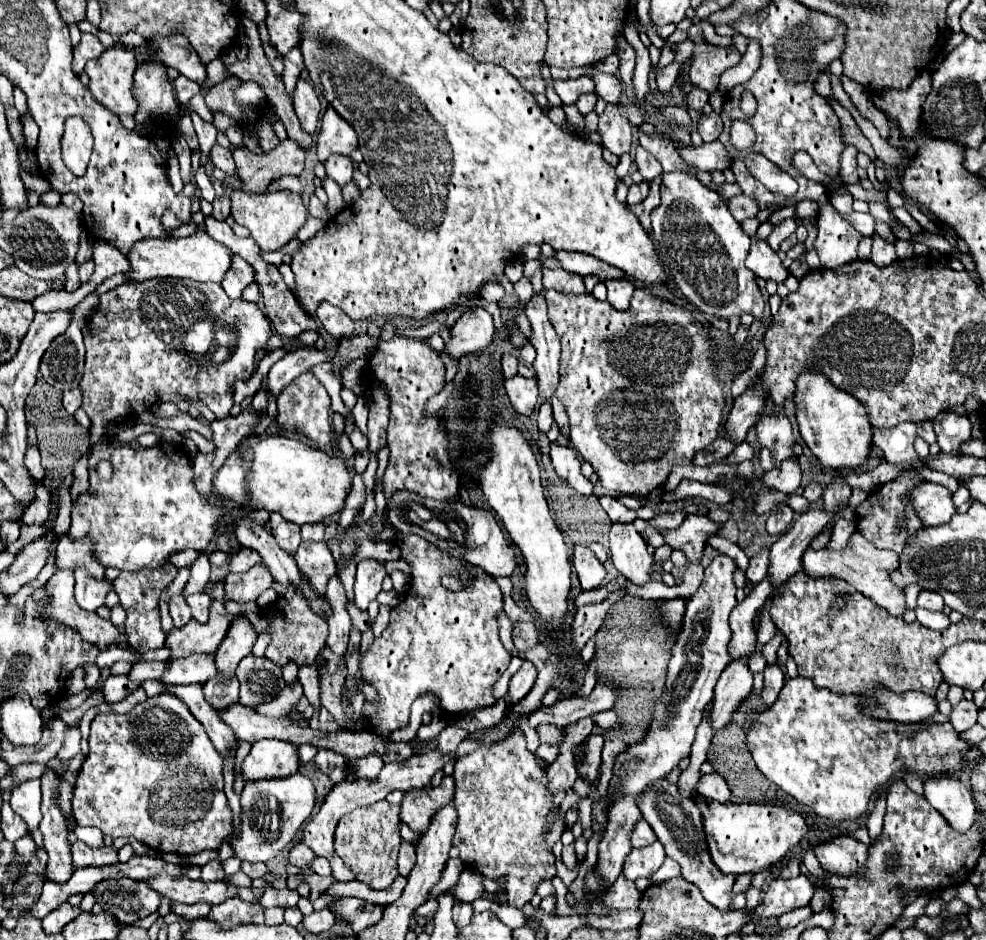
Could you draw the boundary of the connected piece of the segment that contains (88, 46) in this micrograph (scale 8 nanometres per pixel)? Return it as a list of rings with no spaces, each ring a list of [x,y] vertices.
[[[82,34],[80,44],[74,48],[74,60],[72,60],[72,70],[76,76],[80,76],[84,72],[84,66],[88,60],[98,58],[106,48],[102,46],[102,42],[94,36],[94,34]]]

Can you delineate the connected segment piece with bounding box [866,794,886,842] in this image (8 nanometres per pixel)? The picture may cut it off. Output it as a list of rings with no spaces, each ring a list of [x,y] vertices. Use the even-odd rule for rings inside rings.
[[[880,794],[880,796],[876,798],[876,806],[874,806],[874,810],[870,812],[868,822],[866,822],[872,842],[876,842],[876,838],[878,838],[878,836],[880,836],[880,832],[882,832],[884,814],[886,814],[886,796],[884,796],[884,794]]]

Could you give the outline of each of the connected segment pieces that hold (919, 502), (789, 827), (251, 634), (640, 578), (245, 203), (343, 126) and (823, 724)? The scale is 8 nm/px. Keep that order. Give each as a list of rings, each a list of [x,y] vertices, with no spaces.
[[[922,482],[920,486],[908,492],[908,500],[916,508],[916,516],[920,516],[924,526],[940,526],[946,524],[956,508],[952,504],[952,492],[934,482]]]
[[[696,796],[696,806],[702,812],[708,852],[720,872],[726,874],[756,874],[780,862],[808,832],[804,818],[792,810],[770,804],[720,804],[716,800]]]
[[[236,618],[228,630],[228,636],[224,638],[224,642],[220,644],[220,648],[214,654],[218,672],[226,680],[230,680],[234,676],[238,662],[252,652],[254,642],[256,642],[256,632],[254,632],[252,624],[248,624],[248,620],[244,620],[244,618]]]
[[[614,522],[610,528],[610,558],[618,572],[642,586],[650,580],[652,554],[634,524]]]
[[[276,190],[264,196],[234,192],[230,200],[232,200],[232,218],[250,230],[252,238],[258,242],[262,250],[280,250],[286,242],[290,242],[296,236],[296,232],[308,218],[308,210],[302,198],[290,190]]]
[[[328,108],[322,116],[322,126],[318,132],[318,160],[328,160],[330,154],[350,156],[358,148],[358,136],[354,128],[336,114],[334,108]]]
[[[804,676],[786,680],[776,702],[758,712],[756,718],[744,728],[744,740],[758,770],[786,794],[810,806],[818,816],[842,822],[860,818],[868,810],[872,794],[882,790],[892,776],[904,770],[930,776],[950,774],[964,768],[962,754],[966,754],[970,746],[958,738],[958,732],[950,722],[924,726],[876,720],[860,712],[860,702],[862,700],[856,694],[834,694],[828,692],[828,688],[816,688],[812,680]]]

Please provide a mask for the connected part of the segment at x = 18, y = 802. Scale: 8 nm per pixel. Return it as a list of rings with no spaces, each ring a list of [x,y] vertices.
[[[28,780],[12,790],[10,806],[27,823],[29,835],[42,819],[41,801],[42,794],[38,780]]]

